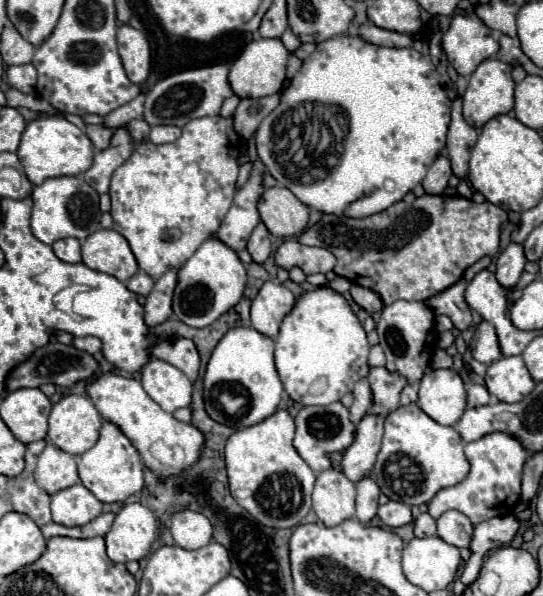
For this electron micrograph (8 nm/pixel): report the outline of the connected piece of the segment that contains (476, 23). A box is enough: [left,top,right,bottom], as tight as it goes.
[443,16,499,76]

